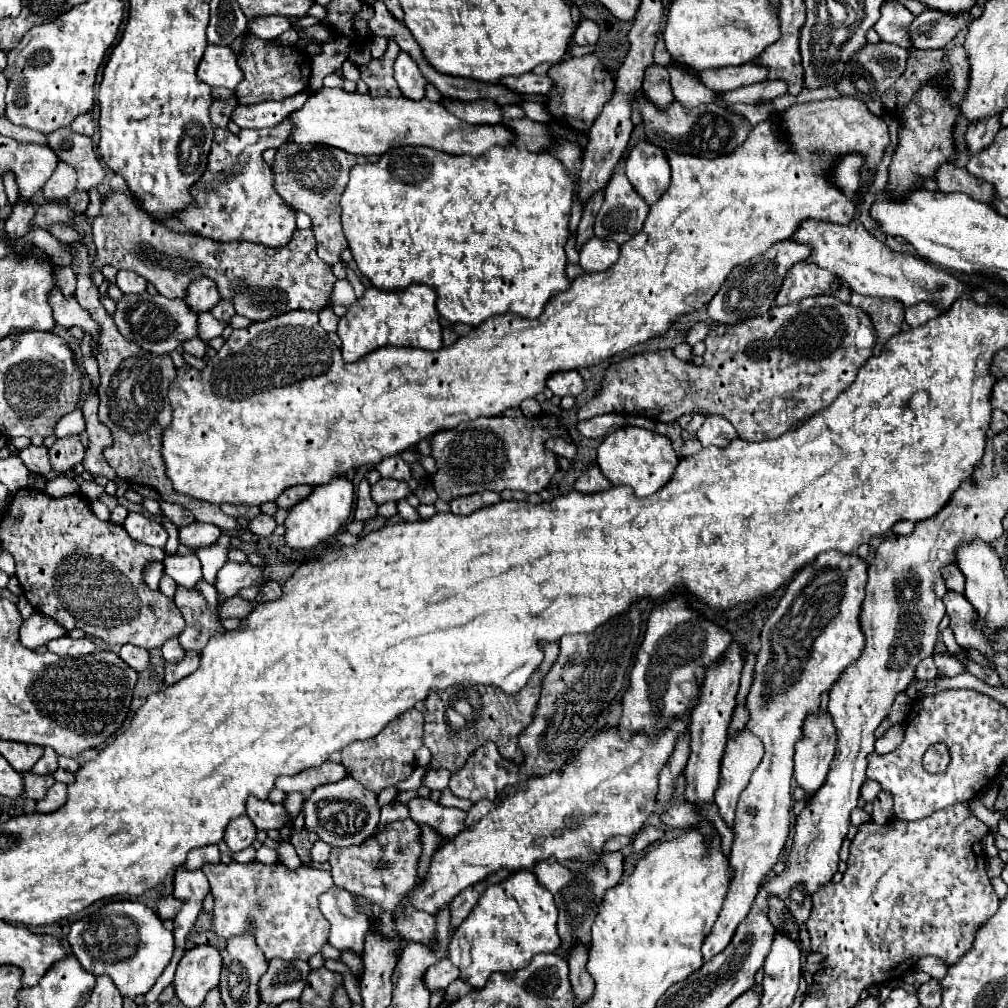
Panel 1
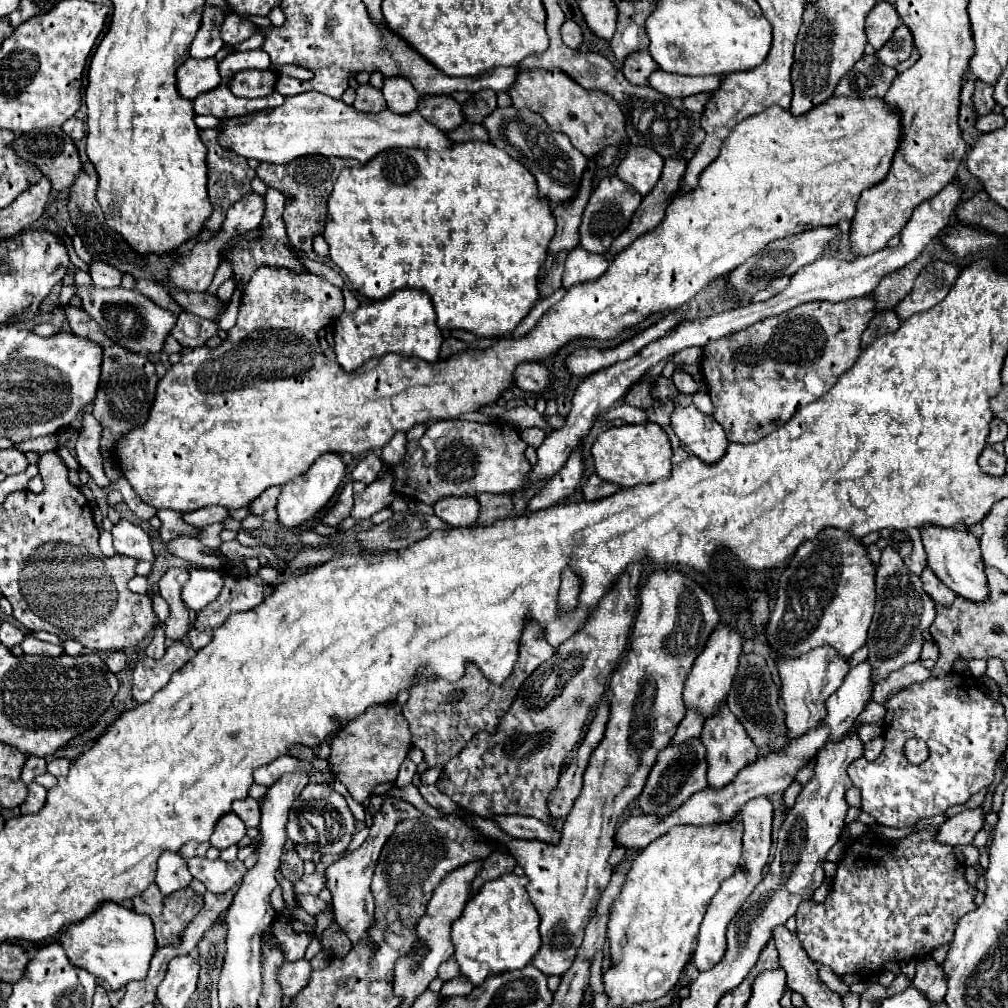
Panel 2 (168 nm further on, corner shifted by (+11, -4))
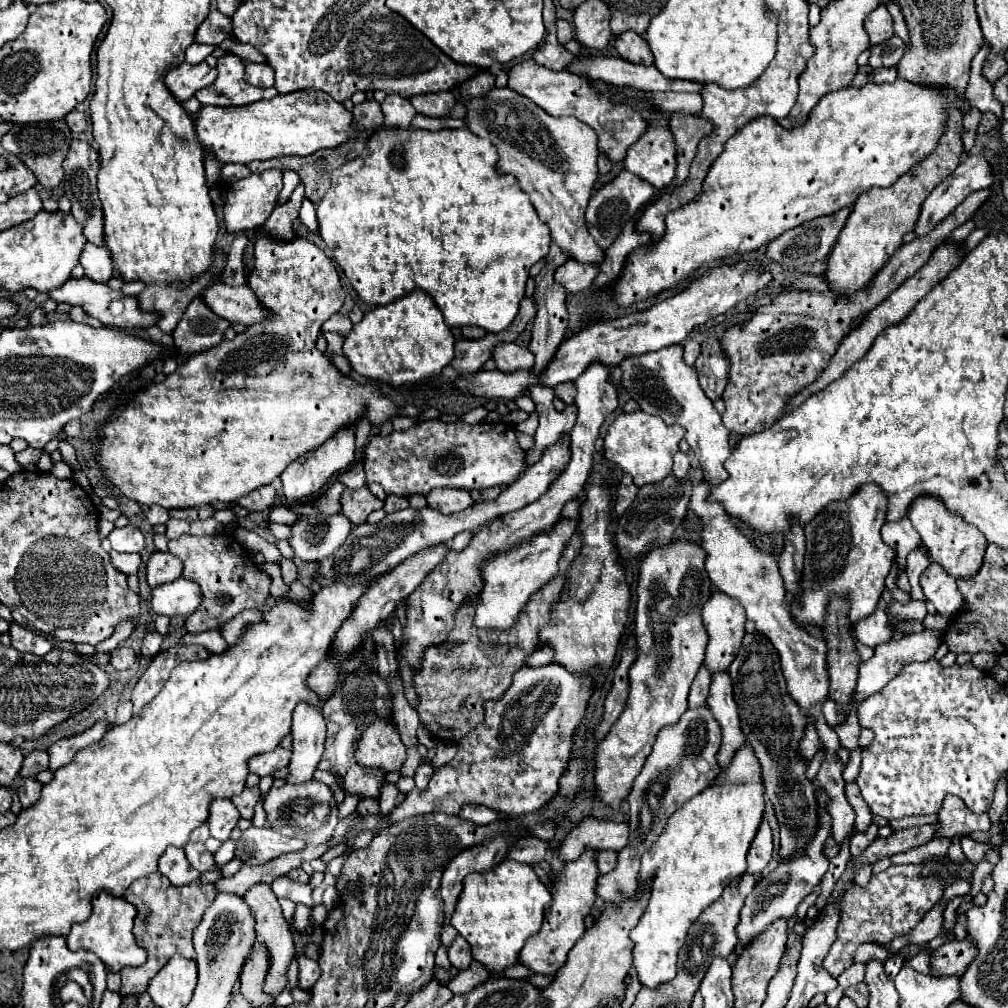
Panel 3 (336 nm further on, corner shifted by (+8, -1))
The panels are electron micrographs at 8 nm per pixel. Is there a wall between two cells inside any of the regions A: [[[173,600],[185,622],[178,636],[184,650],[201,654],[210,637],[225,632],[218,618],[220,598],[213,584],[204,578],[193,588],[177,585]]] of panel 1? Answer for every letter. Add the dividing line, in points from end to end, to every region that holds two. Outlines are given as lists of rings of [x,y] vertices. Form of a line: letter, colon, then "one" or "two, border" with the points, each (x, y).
A: one

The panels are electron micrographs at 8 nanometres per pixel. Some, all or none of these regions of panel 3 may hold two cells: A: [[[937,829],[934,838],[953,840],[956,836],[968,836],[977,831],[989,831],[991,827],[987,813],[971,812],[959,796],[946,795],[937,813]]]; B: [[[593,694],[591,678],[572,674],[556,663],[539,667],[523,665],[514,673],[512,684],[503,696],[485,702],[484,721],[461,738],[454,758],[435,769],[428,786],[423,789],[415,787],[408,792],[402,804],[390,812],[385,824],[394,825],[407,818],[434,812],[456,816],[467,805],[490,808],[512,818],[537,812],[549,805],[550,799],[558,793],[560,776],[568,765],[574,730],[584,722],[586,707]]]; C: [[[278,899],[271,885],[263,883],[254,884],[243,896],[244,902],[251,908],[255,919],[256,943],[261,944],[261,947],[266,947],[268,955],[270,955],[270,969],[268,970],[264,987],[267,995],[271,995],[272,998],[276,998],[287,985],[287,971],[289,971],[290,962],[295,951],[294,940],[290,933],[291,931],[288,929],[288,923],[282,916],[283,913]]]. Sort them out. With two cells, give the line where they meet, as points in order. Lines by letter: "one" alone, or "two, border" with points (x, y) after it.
A: one
B: one
C: one

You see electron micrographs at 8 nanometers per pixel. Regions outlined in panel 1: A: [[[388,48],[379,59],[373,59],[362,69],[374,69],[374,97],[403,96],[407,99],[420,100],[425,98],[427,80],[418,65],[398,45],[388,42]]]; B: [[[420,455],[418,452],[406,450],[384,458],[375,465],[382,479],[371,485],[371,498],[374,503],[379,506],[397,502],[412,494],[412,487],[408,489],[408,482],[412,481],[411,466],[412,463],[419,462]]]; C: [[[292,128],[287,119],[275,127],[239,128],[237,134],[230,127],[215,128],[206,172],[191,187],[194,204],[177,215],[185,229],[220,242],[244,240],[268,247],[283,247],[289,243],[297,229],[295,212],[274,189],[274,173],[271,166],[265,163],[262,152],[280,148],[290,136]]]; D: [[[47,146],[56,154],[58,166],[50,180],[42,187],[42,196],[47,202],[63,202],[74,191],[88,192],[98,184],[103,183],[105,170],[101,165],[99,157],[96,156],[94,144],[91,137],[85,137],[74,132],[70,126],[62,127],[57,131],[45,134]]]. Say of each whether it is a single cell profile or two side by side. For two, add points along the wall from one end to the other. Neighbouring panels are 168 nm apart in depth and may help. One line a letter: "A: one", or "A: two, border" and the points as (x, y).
A: two, border (401, 51), (395, 57), (392, 65), (392, 76), (402, 95)
B: two, border (382, 478), (398, 478), (407, 482)
C: one
D: two, border (59, 162), (66, 162), (74, 170), (76, 175), (75, 190)

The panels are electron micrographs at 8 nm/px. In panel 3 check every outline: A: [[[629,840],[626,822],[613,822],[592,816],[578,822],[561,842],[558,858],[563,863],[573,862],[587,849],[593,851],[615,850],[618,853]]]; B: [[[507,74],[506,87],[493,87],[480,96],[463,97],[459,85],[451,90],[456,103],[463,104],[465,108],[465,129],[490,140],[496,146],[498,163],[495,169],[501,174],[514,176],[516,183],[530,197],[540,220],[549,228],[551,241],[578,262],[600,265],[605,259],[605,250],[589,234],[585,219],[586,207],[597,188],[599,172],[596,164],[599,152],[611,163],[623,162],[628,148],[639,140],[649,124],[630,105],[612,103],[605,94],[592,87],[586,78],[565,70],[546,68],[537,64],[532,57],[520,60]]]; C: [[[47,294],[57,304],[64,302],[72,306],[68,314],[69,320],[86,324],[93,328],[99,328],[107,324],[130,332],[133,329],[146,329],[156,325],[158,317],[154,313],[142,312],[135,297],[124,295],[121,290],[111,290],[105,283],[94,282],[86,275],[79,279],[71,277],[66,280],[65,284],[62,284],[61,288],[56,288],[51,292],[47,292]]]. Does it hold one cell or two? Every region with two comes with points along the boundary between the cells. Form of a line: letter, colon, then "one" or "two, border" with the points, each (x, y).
A: one
B: two, border (507, 86), (553, 116), (571, 116), (586, 123), (597, 136), (599, 151)
C: two, border (72, 307), (79, 305), (102, 324)

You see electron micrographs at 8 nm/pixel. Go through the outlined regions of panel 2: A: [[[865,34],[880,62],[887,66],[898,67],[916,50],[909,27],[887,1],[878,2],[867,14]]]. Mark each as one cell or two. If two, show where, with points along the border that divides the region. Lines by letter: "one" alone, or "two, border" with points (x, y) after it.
A: two, border (902, 22), (894, 29), (891, 36), (878, 51)

